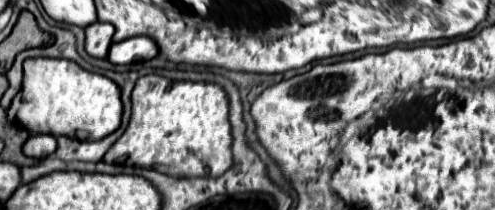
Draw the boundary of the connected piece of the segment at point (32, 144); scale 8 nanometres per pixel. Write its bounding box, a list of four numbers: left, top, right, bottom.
[24,134,58,158]

